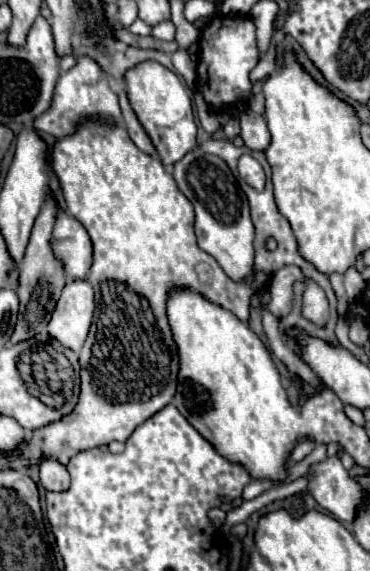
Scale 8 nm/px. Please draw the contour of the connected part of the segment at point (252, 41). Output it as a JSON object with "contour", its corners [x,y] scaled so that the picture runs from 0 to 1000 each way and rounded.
{"contour":[[[584,28],[568,35],[541,70],[541,105],[535,105],[535,154],[551,165],[573,193],[622,186],[676,165],[676,123],[697,112],[692,81],[692,46],[676,28]]]}

